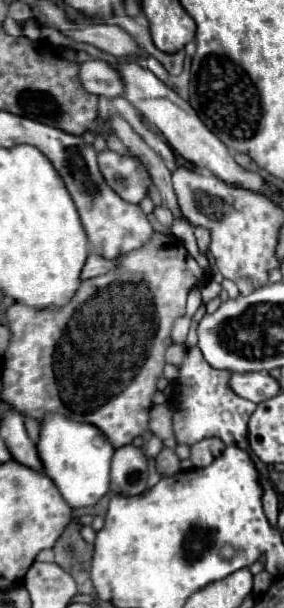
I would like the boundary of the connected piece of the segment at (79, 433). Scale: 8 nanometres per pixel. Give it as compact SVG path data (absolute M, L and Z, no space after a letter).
M47 414L41 424L37 452L45 466L45 474L55 482L71 508L95 506L109 492L109 466L115 448L99 428L67 420L61 414Z

